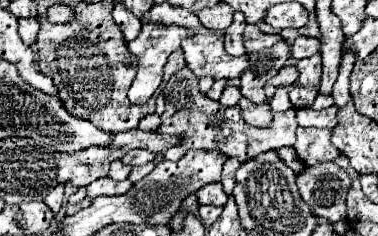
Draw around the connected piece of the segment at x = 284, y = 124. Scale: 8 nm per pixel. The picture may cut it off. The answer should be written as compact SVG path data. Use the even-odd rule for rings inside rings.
M182 68L166 82L164 98L166 110L160 116L162 124L156 132L170 136L186 136L182 144L174 144L174 148L166 148L166 152L162 152L166 160L180 160L188 150L220 150L228 158L238 158L240 162L246 162L266 150L293 146L296 140L296 108L274 114L270 128L248 126L242 120L242 112L238 106L226 108L220 102L214 102L206 94L202 94L198 90L198 78L188 68Z

